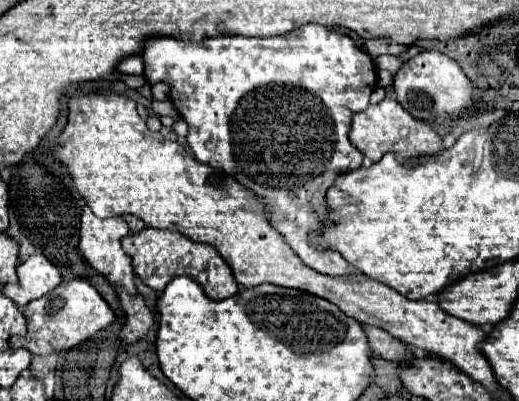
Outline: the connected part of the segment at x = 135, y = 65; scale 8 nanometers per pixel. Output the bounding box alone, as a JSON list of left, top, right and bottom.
[117,55,143,75]

